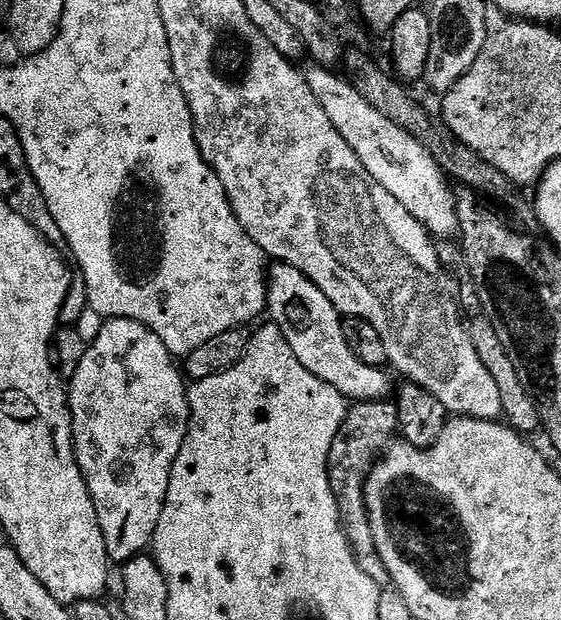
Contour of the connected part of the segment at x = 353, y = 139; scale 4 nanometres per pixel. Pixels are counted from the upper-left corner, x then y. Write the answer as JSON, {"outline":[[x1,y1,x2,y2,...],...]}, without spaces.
{"outline":[[310,64,310,67,305,67,304,70,308,88,312,88,312,96,320,100,320,108,328,112,328,120,332,120,336,132,344,136,348,148,352,148,360,164,368,168,368,176,372,176,372,180,376,180,380,188,388,188,388,192,392,192,392,196,396,196,396,200,400,200,400,204,404,204,404,208,408,208,408,212,416,216,416,220,426,229,427,234,438,240,449,239,450,233,453,235,458,229,458,208,456,194,450,191,451,183,446,174,436,164,434,157,415,138,408,136,408,132,404,132,404,128,396,128,396,124,388,120,388,116,376,112,376,108,372,108,372,104,368,104,368,100,364,100,360,92,356,92,356,88,349,80,345,77,337,78,334,73,333,69,317,64]]}

